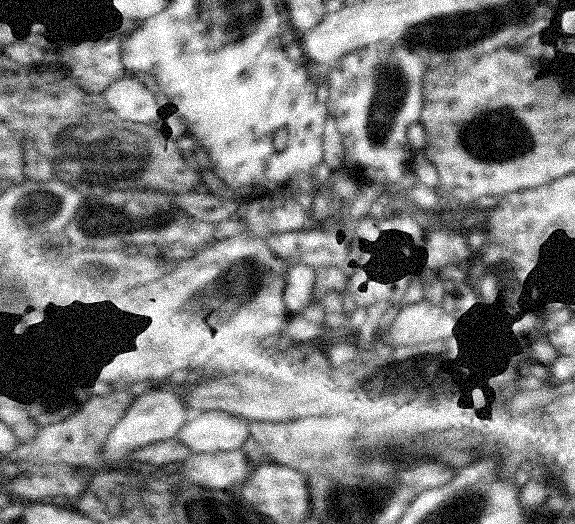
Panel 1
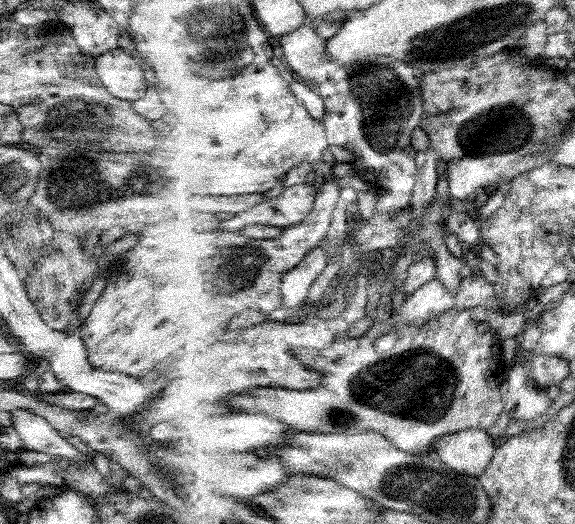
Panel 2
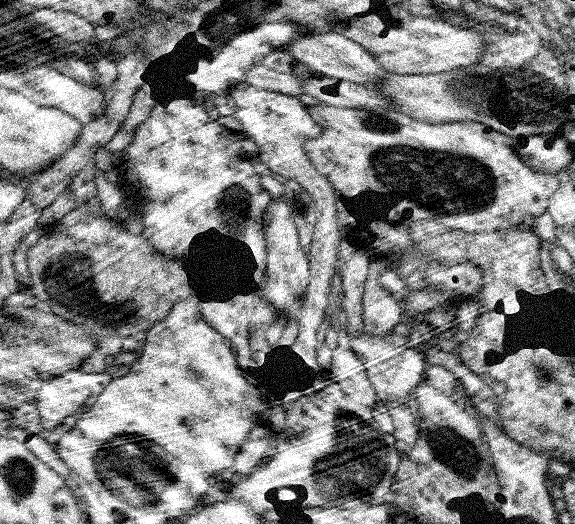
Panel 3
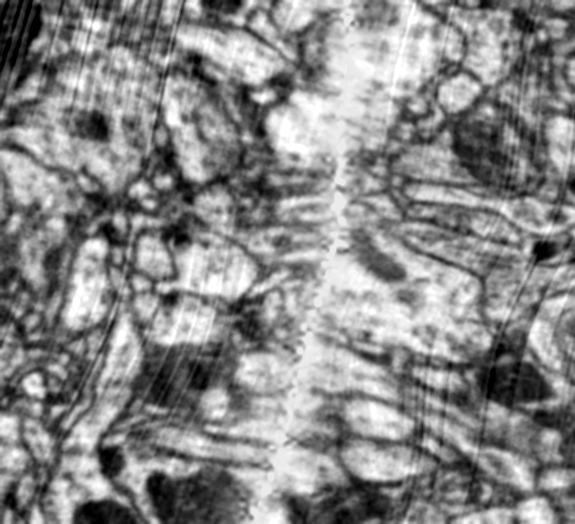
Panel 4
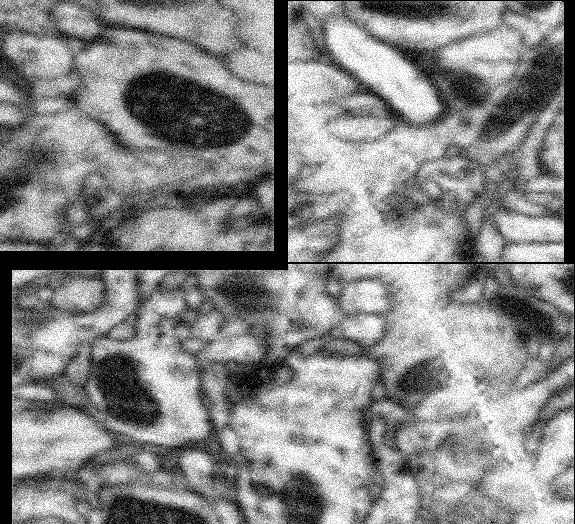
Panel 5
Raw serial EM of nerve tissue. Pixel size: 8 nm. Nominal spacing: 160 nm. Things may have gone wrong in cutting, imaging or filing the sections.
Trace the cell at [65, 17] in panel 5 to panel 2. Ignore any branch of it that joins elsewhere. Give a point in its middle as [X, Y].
[473, 454]

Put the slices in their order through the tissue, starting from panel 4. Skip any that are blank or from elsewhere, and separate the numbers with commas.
4, 1, 2, 3, 5

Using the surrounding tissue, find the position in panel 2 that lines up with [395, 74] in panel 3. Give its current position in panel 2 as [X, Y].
[342, 479]

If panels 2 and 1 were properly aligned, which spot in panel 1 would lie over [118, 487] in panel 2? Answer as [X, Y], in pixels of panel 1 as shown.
[120, 504]

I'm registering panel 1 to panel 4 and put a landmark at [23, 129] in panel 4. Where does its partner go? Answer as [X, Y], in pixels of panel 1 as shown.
[571, 144]

